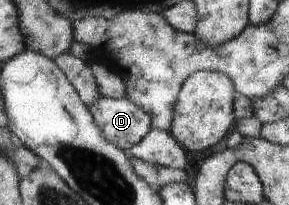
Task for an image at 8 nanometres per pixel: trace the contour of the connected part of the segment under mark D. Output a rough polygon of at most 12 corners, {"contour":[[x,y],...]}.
{"contour":[[126,97],[86,105],[104,138],[125,151],[152,130]]}

